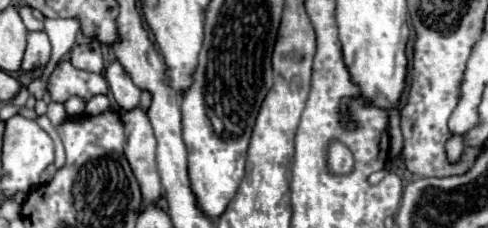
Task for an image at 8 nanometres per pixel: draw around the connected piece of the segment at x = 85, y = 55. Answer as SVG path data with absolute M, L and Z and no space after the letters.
M92 41L92 43L86 43L86 45L76 45L70 51L70 63L76 69L84 69L84 71L92 71L92 73L102 73L104 71L104 57L102 57L100 43Z

